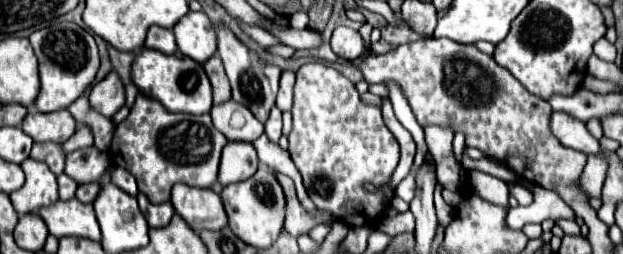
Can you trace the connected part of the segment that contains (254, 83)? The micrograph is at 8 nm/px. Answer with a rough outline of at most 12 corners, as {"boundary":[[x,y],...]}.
{"boundary":[[218,22],[218,56],[232,100],[260,122],[278,94],[280,68],[252,62],[234,32]]}

